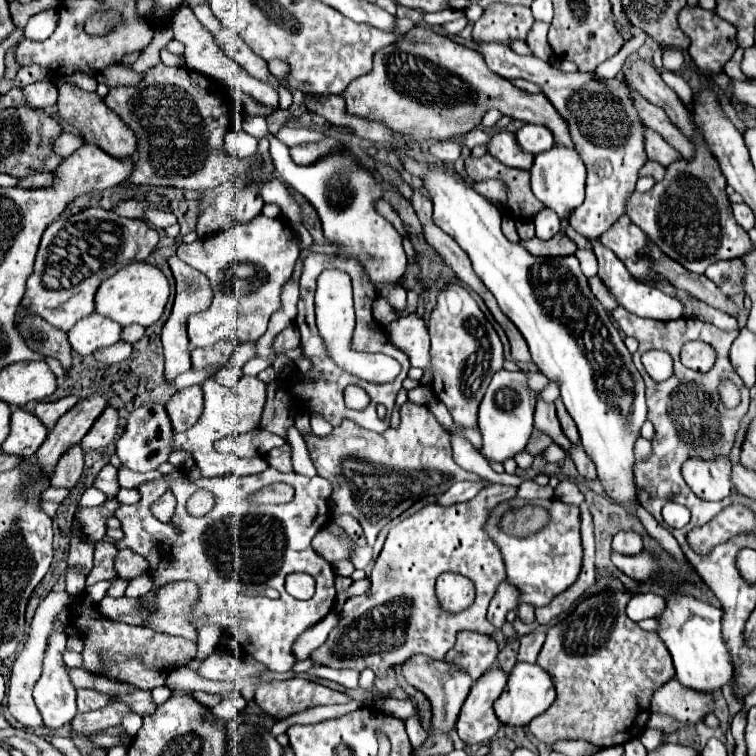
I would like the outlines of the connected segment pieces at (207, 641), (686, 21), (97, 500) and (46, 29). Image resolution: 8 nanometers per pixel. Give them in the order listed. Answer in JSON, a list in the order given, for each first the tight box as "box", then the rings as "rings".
[{"box":[196,624,221,660],"rings":[[[211,624],[203,626],[198,632],[196,659],[204,660],[212,654],[220,636],[221,630],[218,626]]]},{"box":[678,6,738,74],"rings":[[[685,6],[678,15],[678,23],[681,30],[690,38],[688,53],[697,67],[708,74],[718,74],[722,72],[724,64],[732,58],[734,50],[738,48],[736,42],[736,26],[721,19],[714,11],[713,16],[709,11],[700,8]]]},{"box":[80,488,106,508],"rings":[[[88,488],[84,494],[82,494],[82,498],[80,498],[80,506],[84,508],[84,506],[98,506],[98,504],[102,504],[106,500],[106,494],[104,492],[100,492],[100,490],[96,490],[96,488]]]},{"box":[24,10,58,40],"rings":[[[56,10],[36,14],[26,24],[24,38],[28,38],[28,40],[46,40],[56,30],[56,24],[58,24],[58,12]]]}]

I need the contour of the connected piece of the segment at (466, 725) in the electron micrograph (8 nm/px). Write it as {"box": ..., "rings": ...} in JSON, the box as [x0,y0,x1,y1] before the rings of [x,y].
{"box":[456,670,508,744],"rings":[[[490,670],[480,676],[470,688],[468,698],[462,704],[456,730],[466,744],[490,742],[498,728],[500,720],[494,714],[494,700],[502,694],[508,674],[502,670]]]}

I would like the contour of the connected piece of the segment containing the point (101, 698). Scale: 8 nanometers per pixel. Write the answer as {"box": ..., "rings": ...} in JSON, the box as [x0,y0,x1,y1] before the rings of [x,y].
{"box":[78,690,108,712],"rings":[[[80,690],[78,692],[78,712],[90,712],[90,710],[100,710],[106,706],[108,696],[98,694],[96,690]]]}

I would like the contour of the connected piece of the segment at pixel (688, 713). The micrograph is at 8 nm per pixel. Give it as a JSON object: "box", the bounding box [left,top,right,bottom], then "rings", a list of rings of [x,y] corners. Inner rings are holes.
{"box":[652,680,714,726],"rings":[[[670,680],[654,692],[652,712],[666,714],[686,726],[694,726],[714,712],[714,696],[712,692],[696,692],[692,688],[684,688],[678,680]]]}

